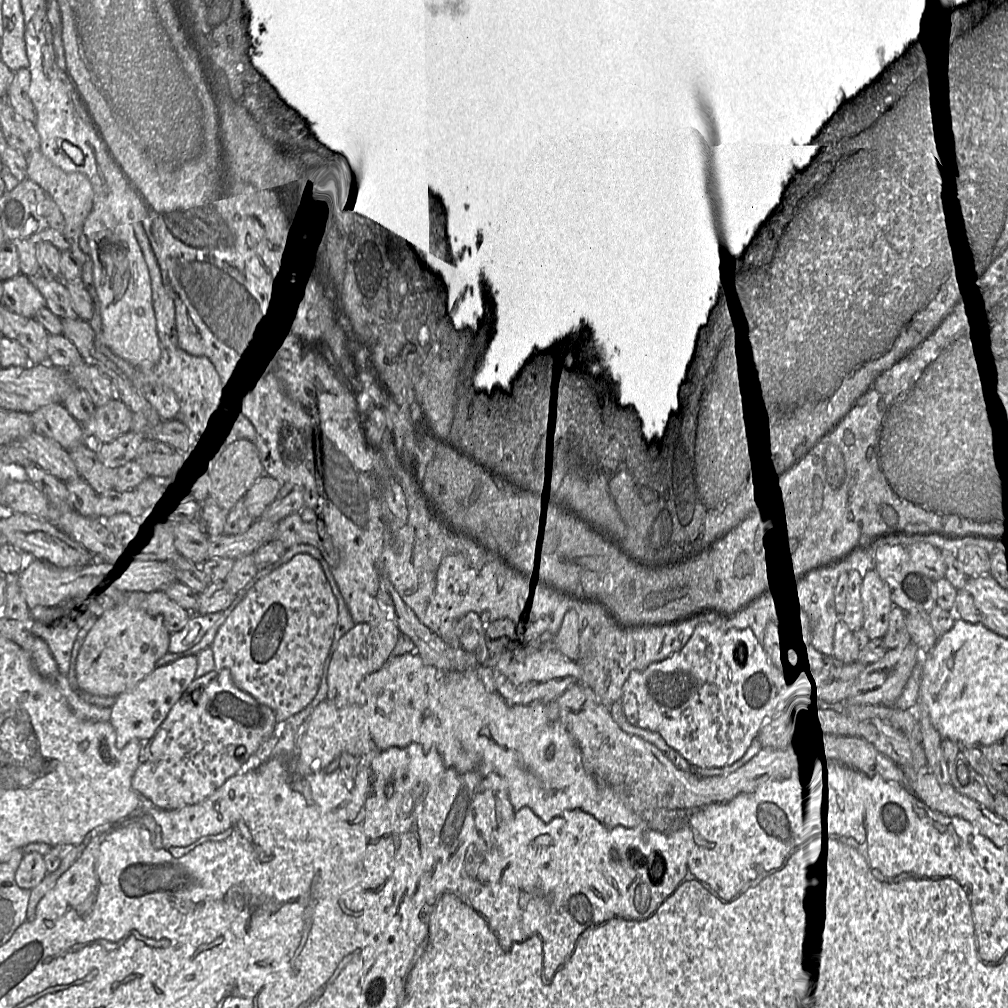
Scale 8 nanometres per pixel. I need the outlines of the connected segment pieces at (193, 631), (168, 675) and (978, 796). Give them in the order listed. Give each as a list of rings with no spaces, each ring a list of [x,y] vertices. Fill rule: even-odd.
[[[221,612],[193,614],[186,626],[170,636],[169,652],[182,653],[195,646],[220,618]]]
[[[197,655],[182,657],[165,666],[156,667],[133,689],[117,696],[111,712],[111,724],[116,731],[116,747],[122,749],[132,740],[141,742],[152,739],[166,720],[170,710],[195,679]]]
[[[960,748],[960,751],[953,759],[947,761],[947,766],[950,775],[950,784],[959,794],[980,803],[986,809],[992,810],[995,797],[986,786],[983,778],[972,768],[965,758],[962,748]]]

